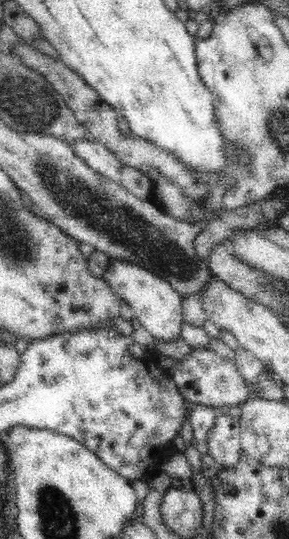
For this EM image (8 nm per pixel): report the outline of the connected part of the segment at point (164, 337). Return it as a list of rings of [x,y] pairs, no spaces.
[[[113,259],[109,270],[101,276],[113,288],[113,292],[121,301],[129,302],[134,311],[134,316],[145,327],[154,339],[161,341],[175,341],[181,337],[183,325],[183,296],[161,276],[157,276],[147,269],[134,263]]]

